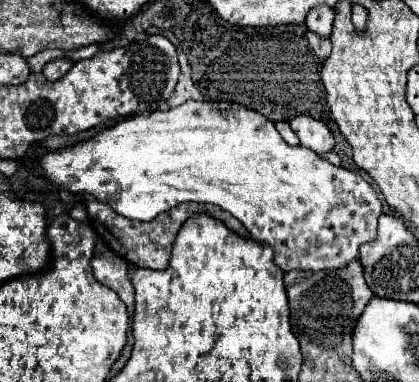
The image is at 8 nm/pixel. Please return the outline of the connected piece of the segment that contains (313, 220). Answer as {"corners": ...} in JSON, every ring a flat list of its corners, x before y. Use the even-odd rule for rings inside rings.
{"corners":[[186,101,168,111,136,115,94,139,46,153,38,165,48,181,72,193,92,193,116,213,136,221,150,221,186,201,218,205,232,213,256,243,274,247,274,263,284,273,292,269,326,271,346,267,346,263,358,259,360,245,374,239,376,221,382,213,382,203,374,189,358,173,334,167,310,149,290,147,270,119,238,103]]}

